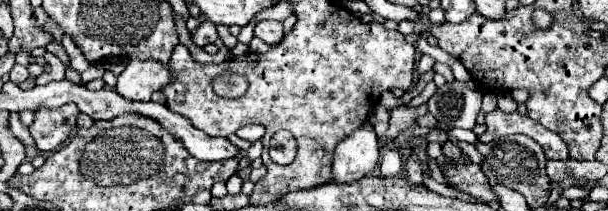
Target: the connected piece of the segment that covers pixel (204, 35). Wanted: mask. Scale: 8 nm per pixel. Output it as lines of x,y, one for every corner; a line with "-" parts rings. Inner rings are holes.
201,23
193,33
191,33
191,41
197,45
197,47
205,47
207,43
215,43
217,39
217,29
213,23

